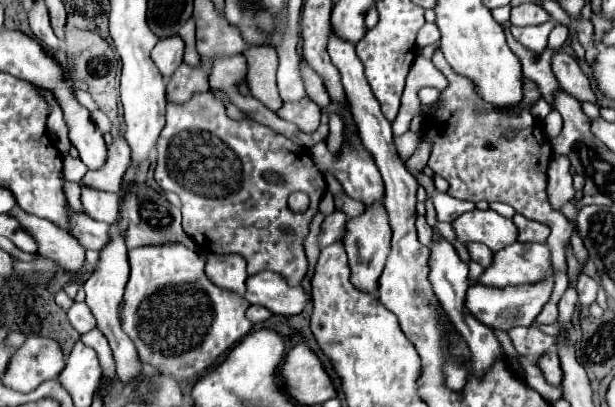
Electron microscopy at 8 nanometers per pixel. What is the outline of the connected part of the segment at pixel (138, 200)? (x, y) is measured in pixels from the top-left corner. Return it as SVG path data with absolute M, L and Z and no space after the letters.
M137 180L129 186L125 186L125 194L121 196L121 208L119 208L119 228L125 238L127 248L147 246L147 244L165 244L165 242L181 242L187 248L195 250L195 242L185 234L181 226L181 212L175 208L161 190L151 188L145 180Z

